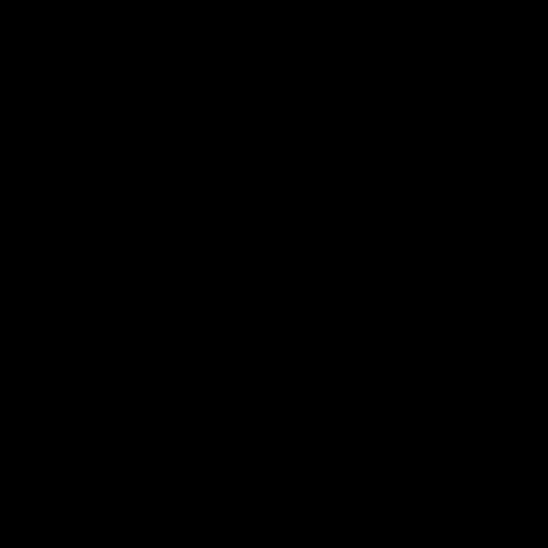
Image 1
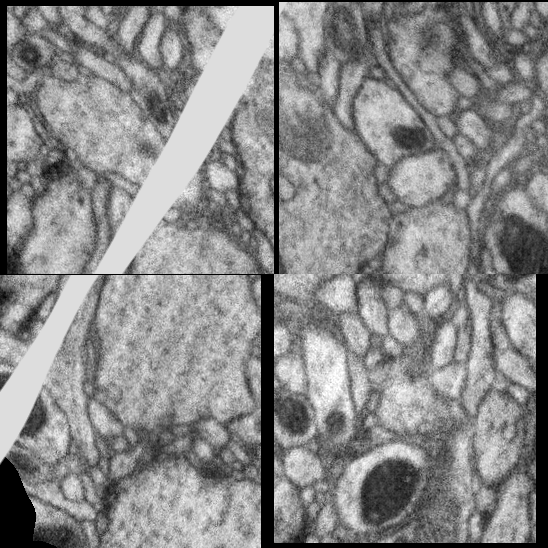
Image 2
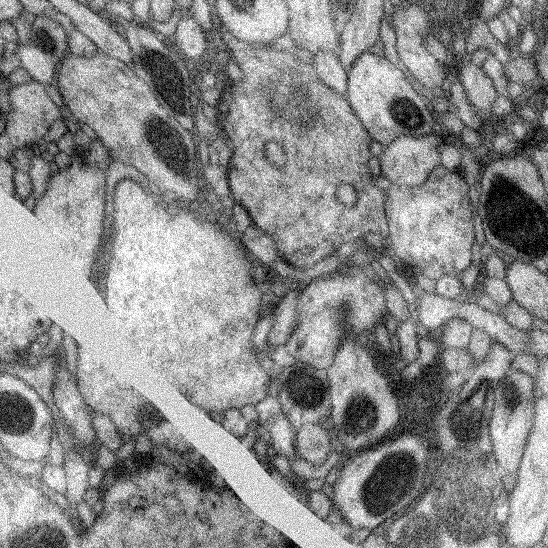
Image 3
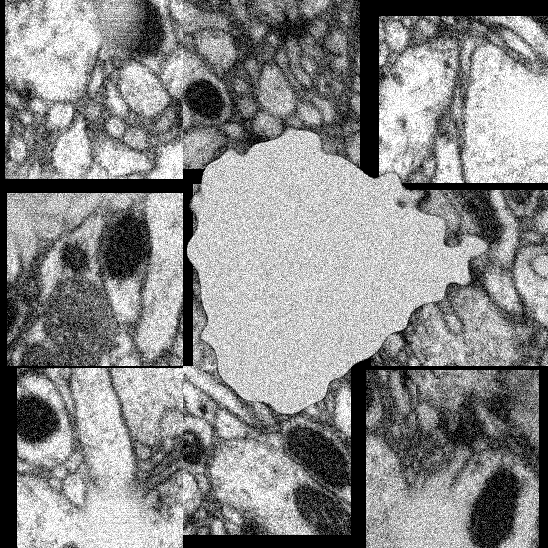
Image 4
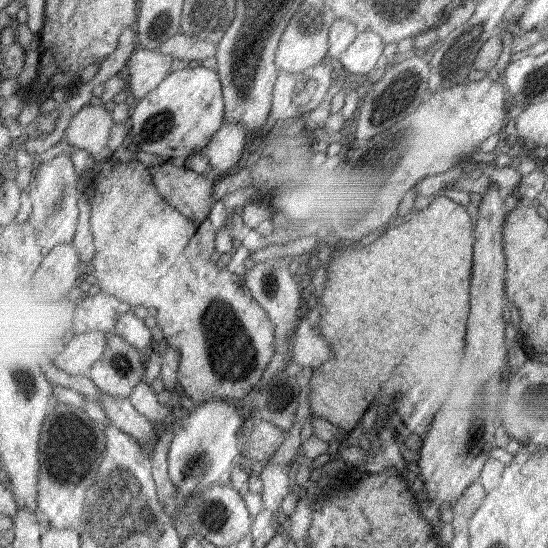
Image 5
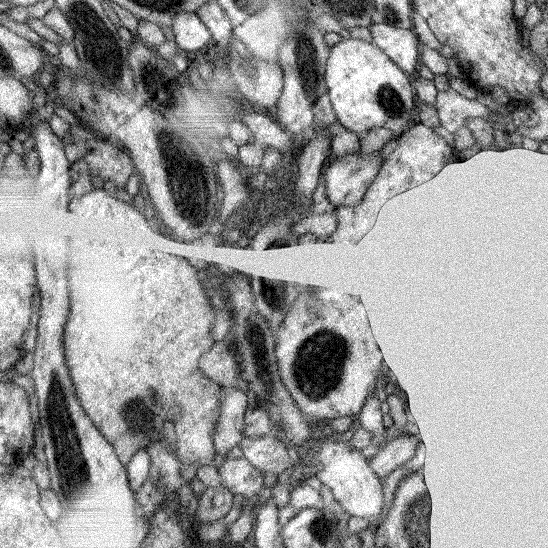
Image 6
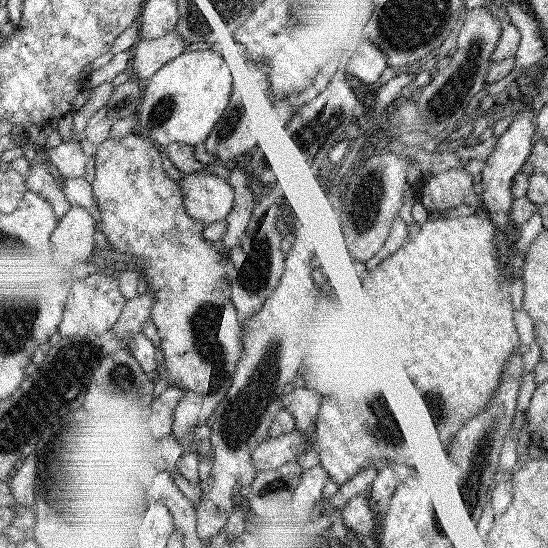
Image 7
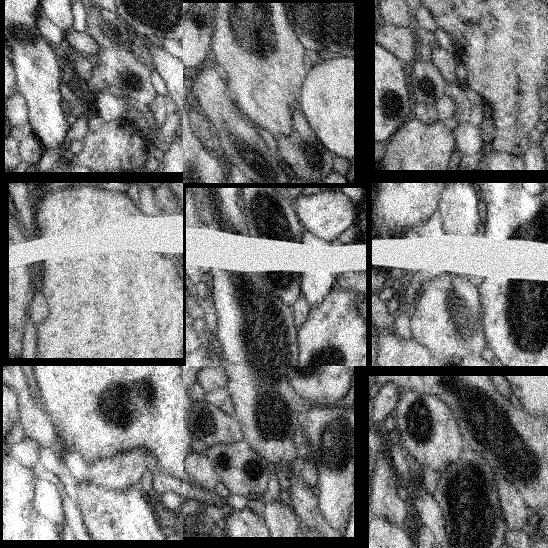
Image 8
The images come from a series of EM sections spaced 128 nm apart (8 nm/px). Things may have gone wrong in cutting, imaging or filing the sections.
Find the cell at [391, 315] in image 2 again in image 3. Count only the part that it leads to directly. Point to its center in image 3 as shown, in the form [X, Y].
[432, 309]

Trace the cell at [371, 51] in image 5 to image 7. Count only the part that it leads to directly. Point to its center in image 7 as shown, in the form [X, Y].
[366, 64]

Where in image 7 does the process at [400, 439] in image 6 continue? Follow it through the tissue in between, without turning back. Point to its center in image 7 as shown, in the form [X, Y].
[167, 454]

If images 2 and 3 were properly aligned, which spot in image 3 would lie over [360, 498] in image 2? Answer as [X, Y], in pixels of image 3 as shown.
[382, 482]

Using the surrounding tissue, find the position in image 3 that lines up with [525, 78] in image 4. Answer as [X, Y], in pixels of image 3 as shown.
[153, 221]

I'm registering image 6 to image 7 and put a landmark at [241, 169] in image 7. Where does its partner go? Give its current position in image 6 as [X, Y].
[305, 161]

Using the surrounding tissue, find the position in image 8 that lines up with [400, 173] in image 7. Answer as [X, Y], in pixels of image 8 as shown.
[157, 138]

